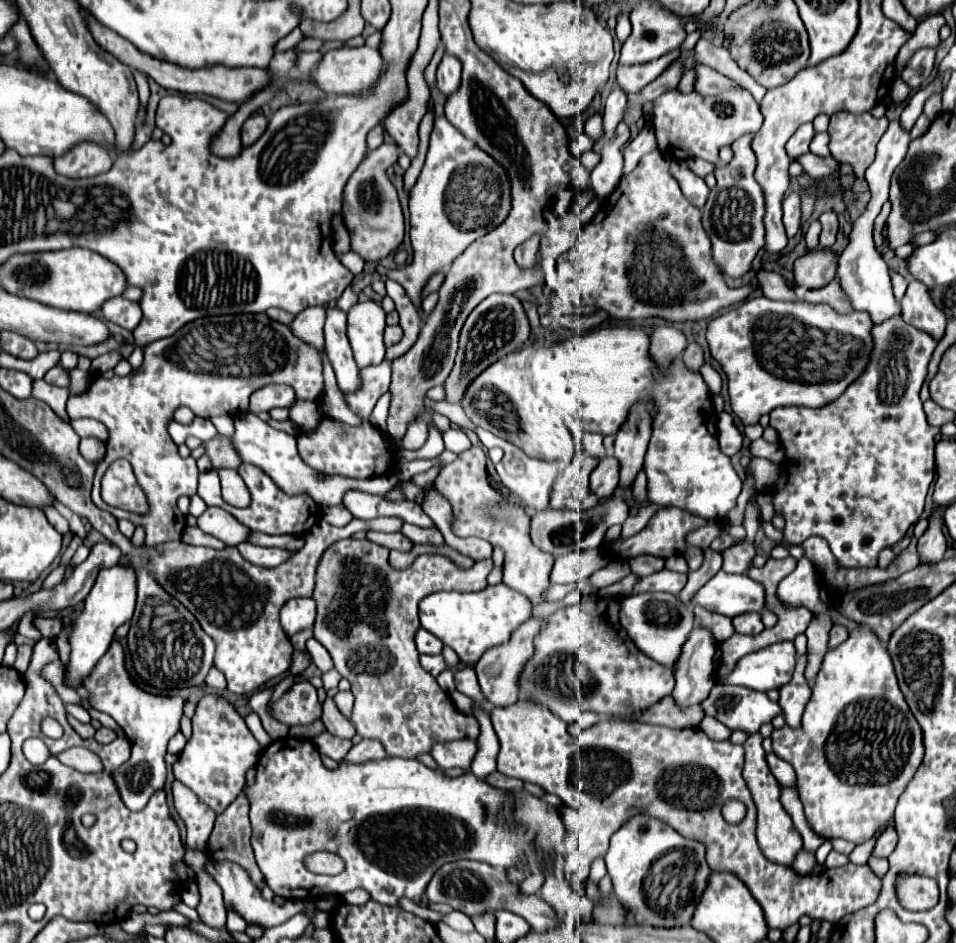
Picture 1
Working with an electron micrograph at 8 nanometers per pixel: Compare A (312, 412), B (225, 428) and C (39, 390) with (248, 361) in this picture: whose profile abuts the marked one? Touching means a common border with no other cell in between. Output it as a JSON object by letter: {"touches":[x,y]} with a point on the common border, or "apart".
{"A":{"touches":[308,398]},"B":{"touches":[221,415]},"C":{"touches":[66,408]}}

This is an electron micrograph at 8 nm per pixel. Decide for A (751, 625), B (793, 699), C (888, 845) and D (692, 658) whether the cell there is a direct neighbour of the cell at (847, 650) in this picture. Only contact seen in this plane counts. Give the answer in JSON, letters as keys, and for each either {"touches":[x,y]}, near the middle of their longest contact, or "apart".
{"A":"apart","B":{"touches":[803,712]},"C":{"touches":[883,829]},"D":"apart"}

